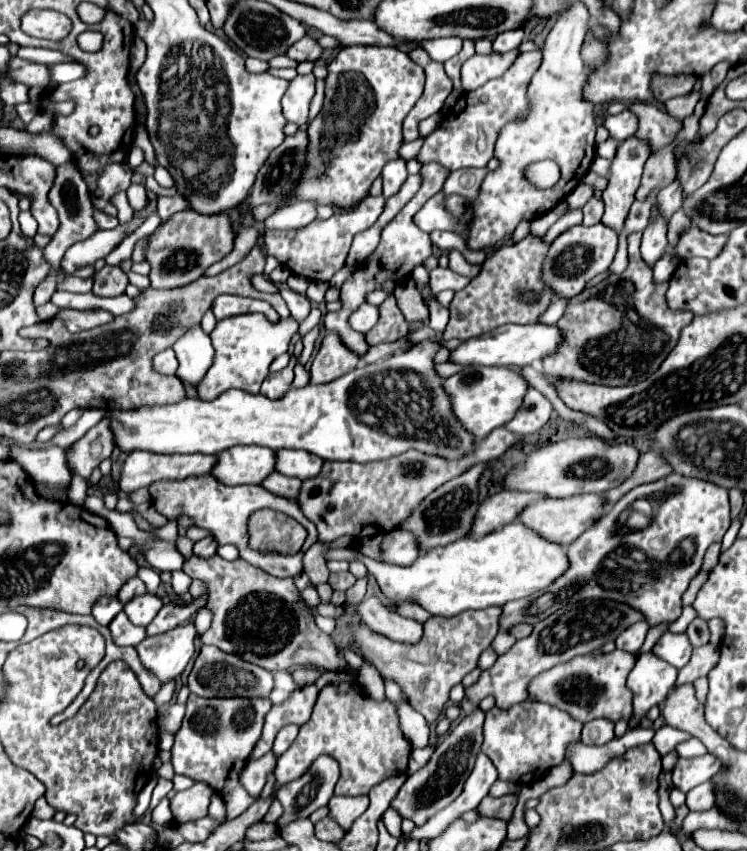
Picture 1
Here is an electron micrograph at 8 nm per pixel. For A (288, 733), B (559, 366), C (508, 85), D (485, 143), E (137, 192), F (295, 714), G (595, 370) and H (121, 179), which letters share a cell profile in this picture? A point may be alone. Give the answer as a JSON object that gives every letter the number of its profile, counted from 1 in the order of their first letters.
{"A":1,"B":2,"C":3,"D":3,"E":4,"F":5,"G":2,"H":6}

